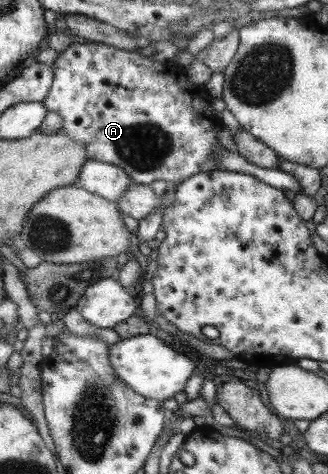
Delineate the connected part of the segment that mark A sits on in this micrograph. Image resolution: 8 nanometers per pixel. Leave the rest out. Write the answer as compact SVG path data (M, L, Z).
M72 42L66 47L66 50L57 54L50 67L52 80L47 96L41 100L41 103L45 105L47 112L55 112L60 116L62 119L61 132L63 132L64 136L68 136L70 141L74 141L74 143L84 147L86 159L111 164L123 170L133 183L150 184L150 182L154 182L154 180L164 180L169 187L176 186L189 176L217 169L215 168L215 162L213 162L213 151L222 148L222 146L220 146L215 137L216 132L214 128L218 125L222 126L222 123L220 123L220 119L216 117L210 107L210 95L207 93L204 85L191 83L184 69L178 64L175 64L175 62L164 63L162 61L155 61L150 57L142 55L138 50L126 51L125 49L119 49L100 43L89 42L87 44L80 44Z

